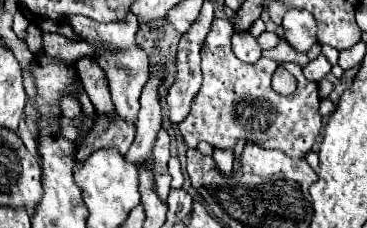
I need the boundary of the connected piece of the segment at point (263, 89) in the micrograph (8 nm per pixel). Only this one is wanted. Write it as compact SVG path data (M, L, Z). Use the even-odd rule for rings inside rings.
M214 19L210 33L206 35L206 43L200 51L204 81L192 101L190 115L178 125L186 145L196 147L198 141L208 141L212 147L232 149L238 139L246 139L264 149L278 149L292 159L302 159L322 129L322 117L318 113L318 85L308 81L302 75L302 67L296 63L276 63L266 57L252 65L242 63L232 53L232 33L234 29L230 19ZM278 67L290 71L298 81L298 87L292 95L282 97L272 91L270 79Z

